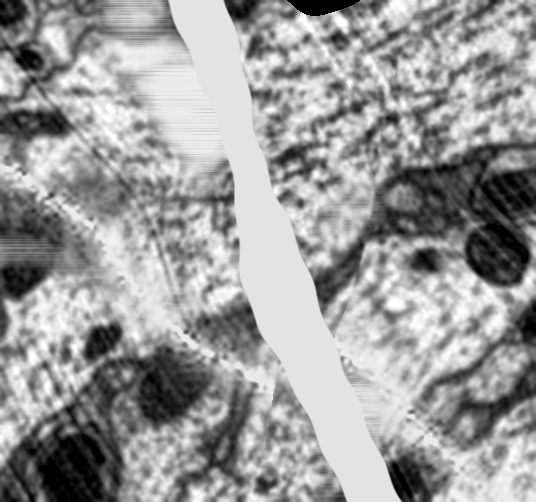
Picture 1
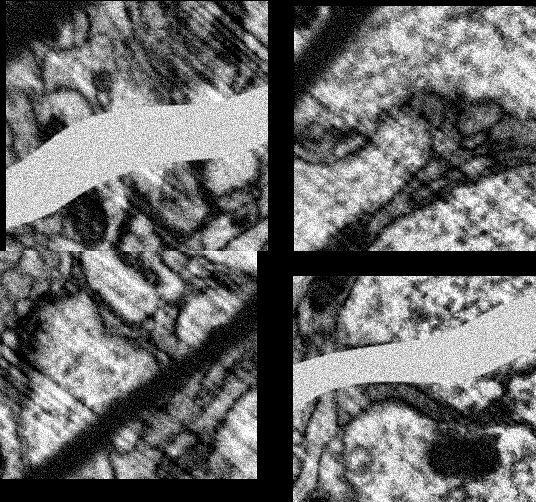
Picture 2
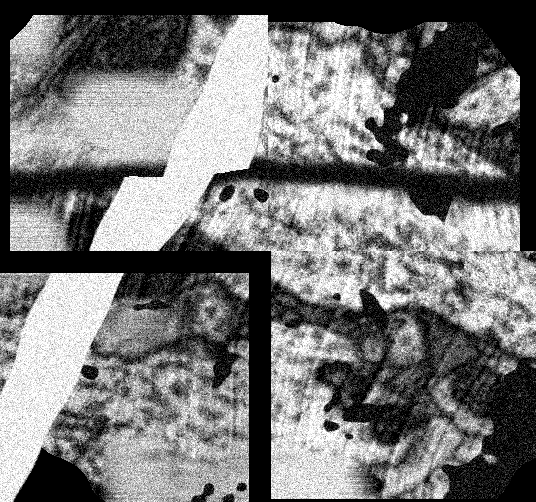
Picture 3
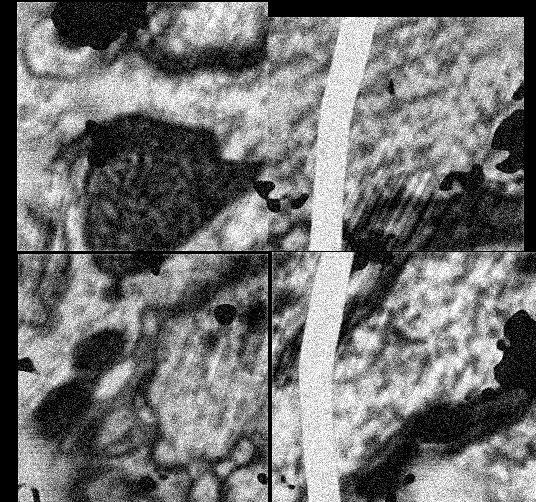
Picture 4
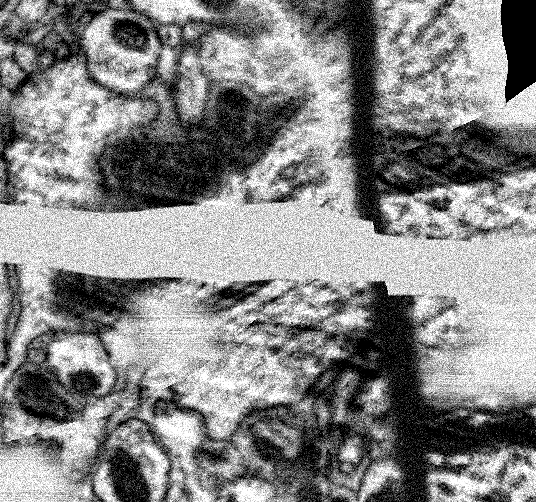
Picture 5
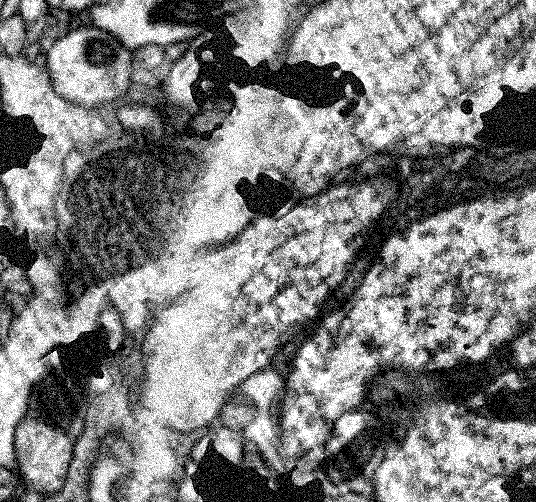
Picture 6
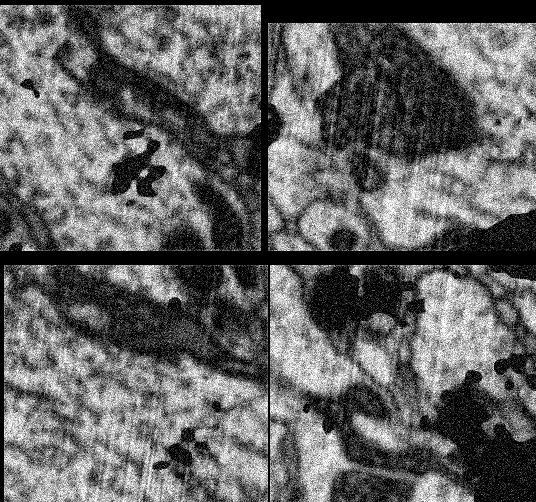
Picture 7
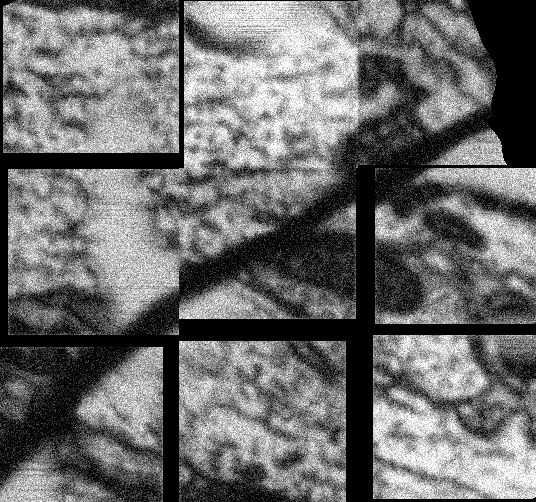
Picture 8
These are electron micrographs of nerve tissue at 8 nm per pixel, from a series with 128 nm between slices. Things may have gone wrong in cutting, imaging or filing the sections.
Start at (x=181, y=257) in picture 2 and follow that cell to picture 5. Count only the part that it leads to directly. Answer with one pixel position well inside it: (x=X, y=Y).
(x=172, y=36)

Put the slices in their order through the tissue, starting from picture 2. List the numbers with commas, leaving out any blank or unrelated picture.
2, 5, 6, 4, 7, 8, 1, 3

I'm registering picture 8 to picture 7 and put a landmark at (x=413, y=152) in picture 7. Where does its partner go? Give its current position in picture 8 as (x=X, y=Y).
(x=339, y=126)

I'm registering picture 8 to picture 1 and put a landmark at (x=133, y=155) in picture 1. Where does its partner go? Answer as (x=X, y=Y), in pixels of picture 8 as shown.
(x=342, y=134)

